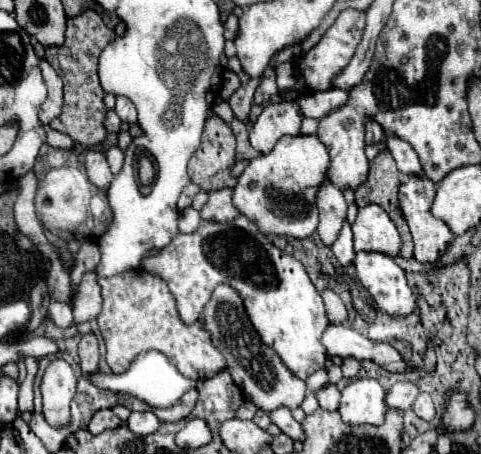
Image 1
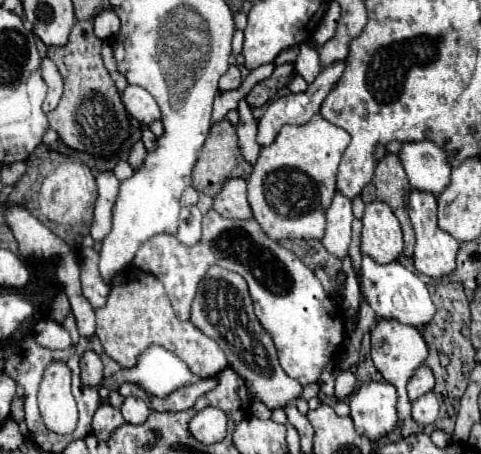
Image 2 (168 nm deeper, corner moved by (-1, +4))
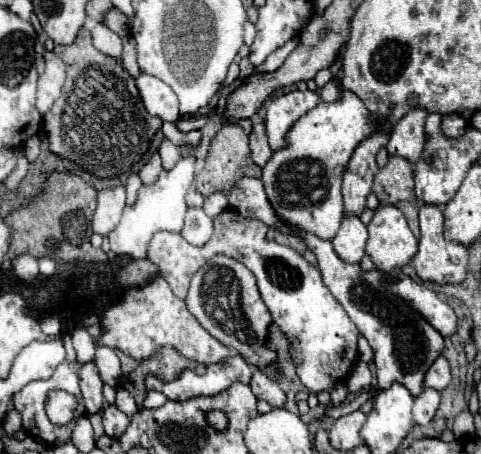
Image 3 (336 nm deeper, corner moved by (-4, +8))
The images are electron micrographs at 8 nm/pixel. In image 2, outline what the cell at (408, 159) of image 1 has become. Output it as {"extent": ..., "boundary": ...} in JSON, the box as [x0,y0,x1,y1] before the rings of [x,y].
{"extent":[398,142,452,194],"boundary":[[[432,142],[402,144],[398,156],[412,188],[440,194],[448,186],[452,166],[446,162],[446,152]]]}

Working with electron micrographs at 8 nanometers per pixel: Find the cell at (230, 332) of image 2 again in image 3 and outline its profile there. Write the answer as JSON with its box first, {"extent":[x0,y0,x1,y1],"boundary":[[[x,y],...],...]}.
{"extent":[185,254,275,368],"boundary":[[[223,254],[213,256],[193,276],[185,302],[189,312],[203,324],[203,328],[219,342],[233,346],[245,358],[247,364],[261,368],[275,362],[275,352],[265,346],[271,314],[263,304],[253,272],[241,262]]]}

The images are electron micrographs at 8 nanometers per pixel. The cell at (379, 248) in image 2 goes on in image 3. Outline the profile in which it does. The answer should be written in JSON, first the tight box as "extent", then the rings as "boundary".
{"extent":[367,204,419,272],"boundary":[[[391,204],[377,208],[367,230],[367,254],[373,260],[375,268],[383,272],[397,272],[417,252],[419,242],[409,230],[403,212]]]}

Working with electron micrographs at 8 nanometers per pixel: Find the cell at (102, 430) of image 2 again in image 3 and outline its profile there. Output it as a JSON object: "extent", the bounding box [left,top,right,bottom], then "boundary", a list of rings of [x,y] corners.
{"extent":[103,406,129,438],"boundary":[[[107,406],[103,410],[103,426],[105,426],[105,434],[107,436],[119,438],[129,426],[129,416],[119,412],[117,406]]]}

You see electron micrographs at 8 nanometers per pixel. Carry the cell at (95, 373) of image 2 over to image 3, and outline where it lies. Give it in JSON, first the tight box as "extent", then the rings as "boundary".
{"extent":[79,362,103,414],"boundary":[[[95,362],[81,366],[79,386],[81,386],[81,394],[83,394],[87,414],[97,414],[103,408],[103,394],[101,394],[103,382],[99,378],[99,370],[97,370]]]}

